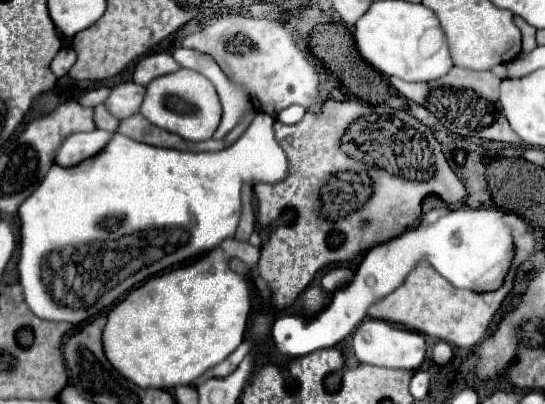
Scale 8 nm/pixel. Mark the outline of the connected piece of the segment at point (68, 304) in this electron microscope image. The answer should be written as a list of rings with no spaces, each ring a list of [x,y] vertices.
[[[115,134],[113,140],[93,158],[83,160],[77,166],[63,168],[53,164],[43,182],[35,188],[35,192],[21,204],[19,208],[19,218],[21,218],[21,256],[19,256],[19,284],[23,286],[25,300],[33,314],[37,314],[43,320],[53,320],[53,322],[71,322],[71,324],[81,324],[107,306],[115,304],[125,292],[135,288],[137,284],[145,282],[147,278],[191,258],[203,252],[213,250],[217,244],[221,244],[225,238],[233,236],[237,226],[239,226],[239,216],[241,216],[241,198],[239,198],[239,186],[235,174],[231,176],[221,160],[221,152],[187,152],[187,150],[173,150],[173,148],[157,148],[149,146],[137,140],[131,140],[123,134]]]

